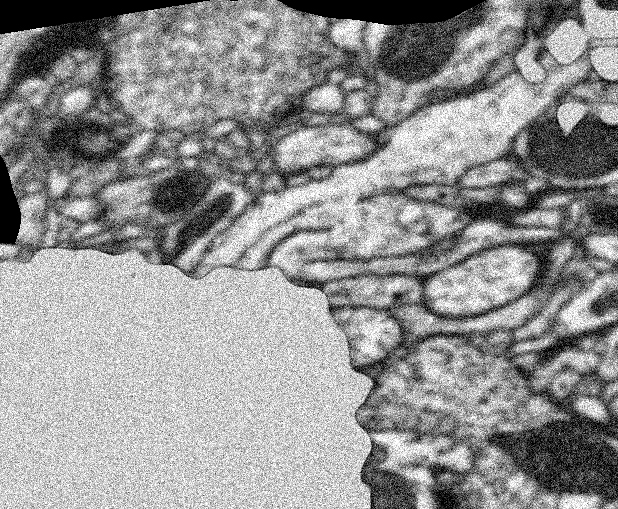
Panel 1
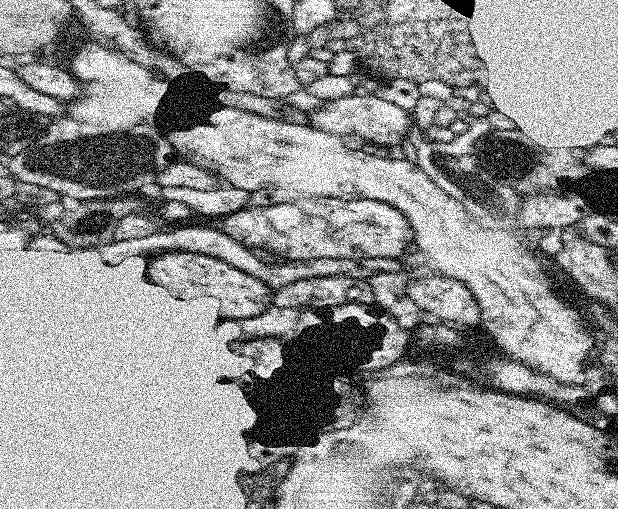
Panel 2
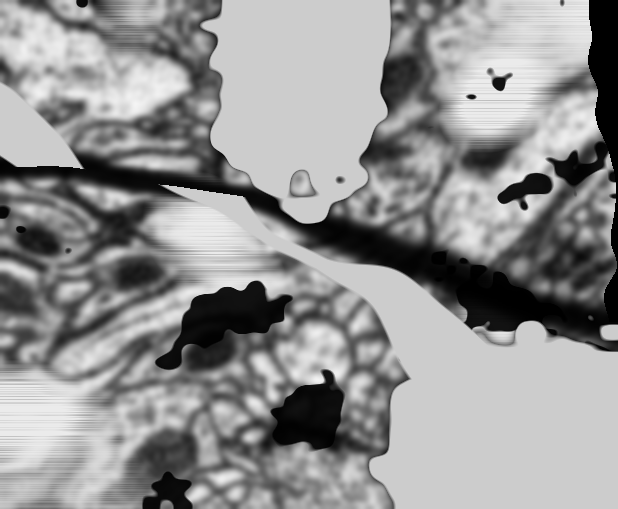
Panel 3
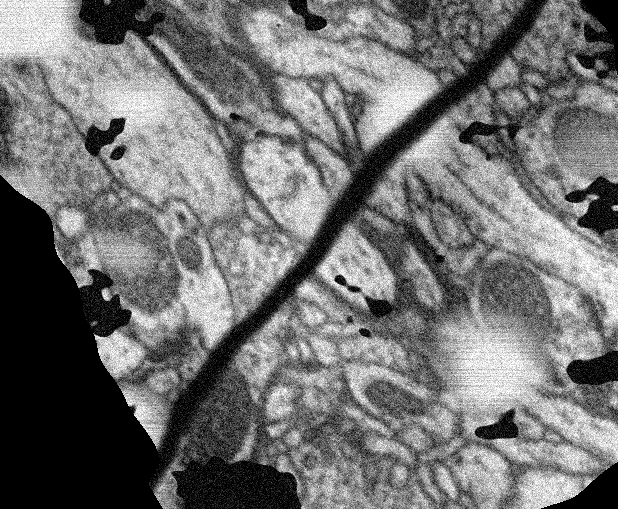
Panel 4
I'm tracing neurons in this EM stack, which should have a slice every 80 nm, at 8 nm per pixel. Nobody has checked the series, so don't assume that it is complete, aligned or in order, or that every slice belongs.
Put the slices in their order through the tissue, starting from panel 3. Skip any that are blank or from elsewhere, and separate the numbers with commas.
3, 2, 1, 4

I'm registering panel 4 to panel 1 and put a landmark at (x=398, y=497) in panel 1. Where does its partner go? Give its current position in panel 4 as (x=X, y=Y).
(x=159, y=292)

